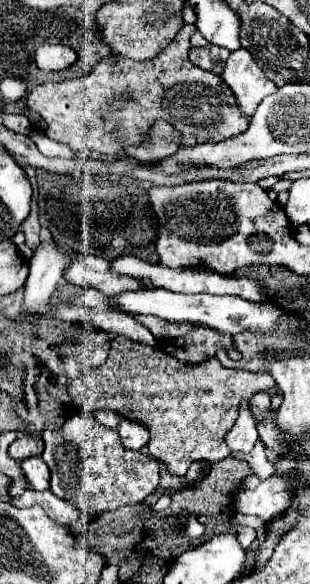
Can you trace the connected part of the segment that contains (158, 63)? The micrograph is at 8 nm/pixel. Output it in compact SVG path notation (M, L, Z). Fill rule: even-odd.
M184 25L180 29L180 33L176 35L176 39L158 57L154 57L150 61L134 61L130 57L110 55L110 57L104 57L102 61L98 61L80 79L64 79L60 83L46 81L42 85L36 85L26 93L26 107L36 111L48 123L46 135L50 139L70 145L80 155L84 155L86 151L96 151L102 155L116 155L124 145L134 145L134 143L142 141L144 135L148 133L150 125L156 119L164 119L164 121L172 123L182 133L182 145L196 145L196 143L206 143L206 141L224 141L224 139L230 139L234 135L240 135L242 131L248 129L250 119L246 119L238 111L238 105L236 105L232 91L226 87L226 83L222 81L220 75L198 69L188 61L190 35L194 31L196 31L196 25ZM126 91L134 95L130 105L126 105L122 111L102 119L102 115L100 115L102 105L108 99L116 97L118 93L126 93Z

